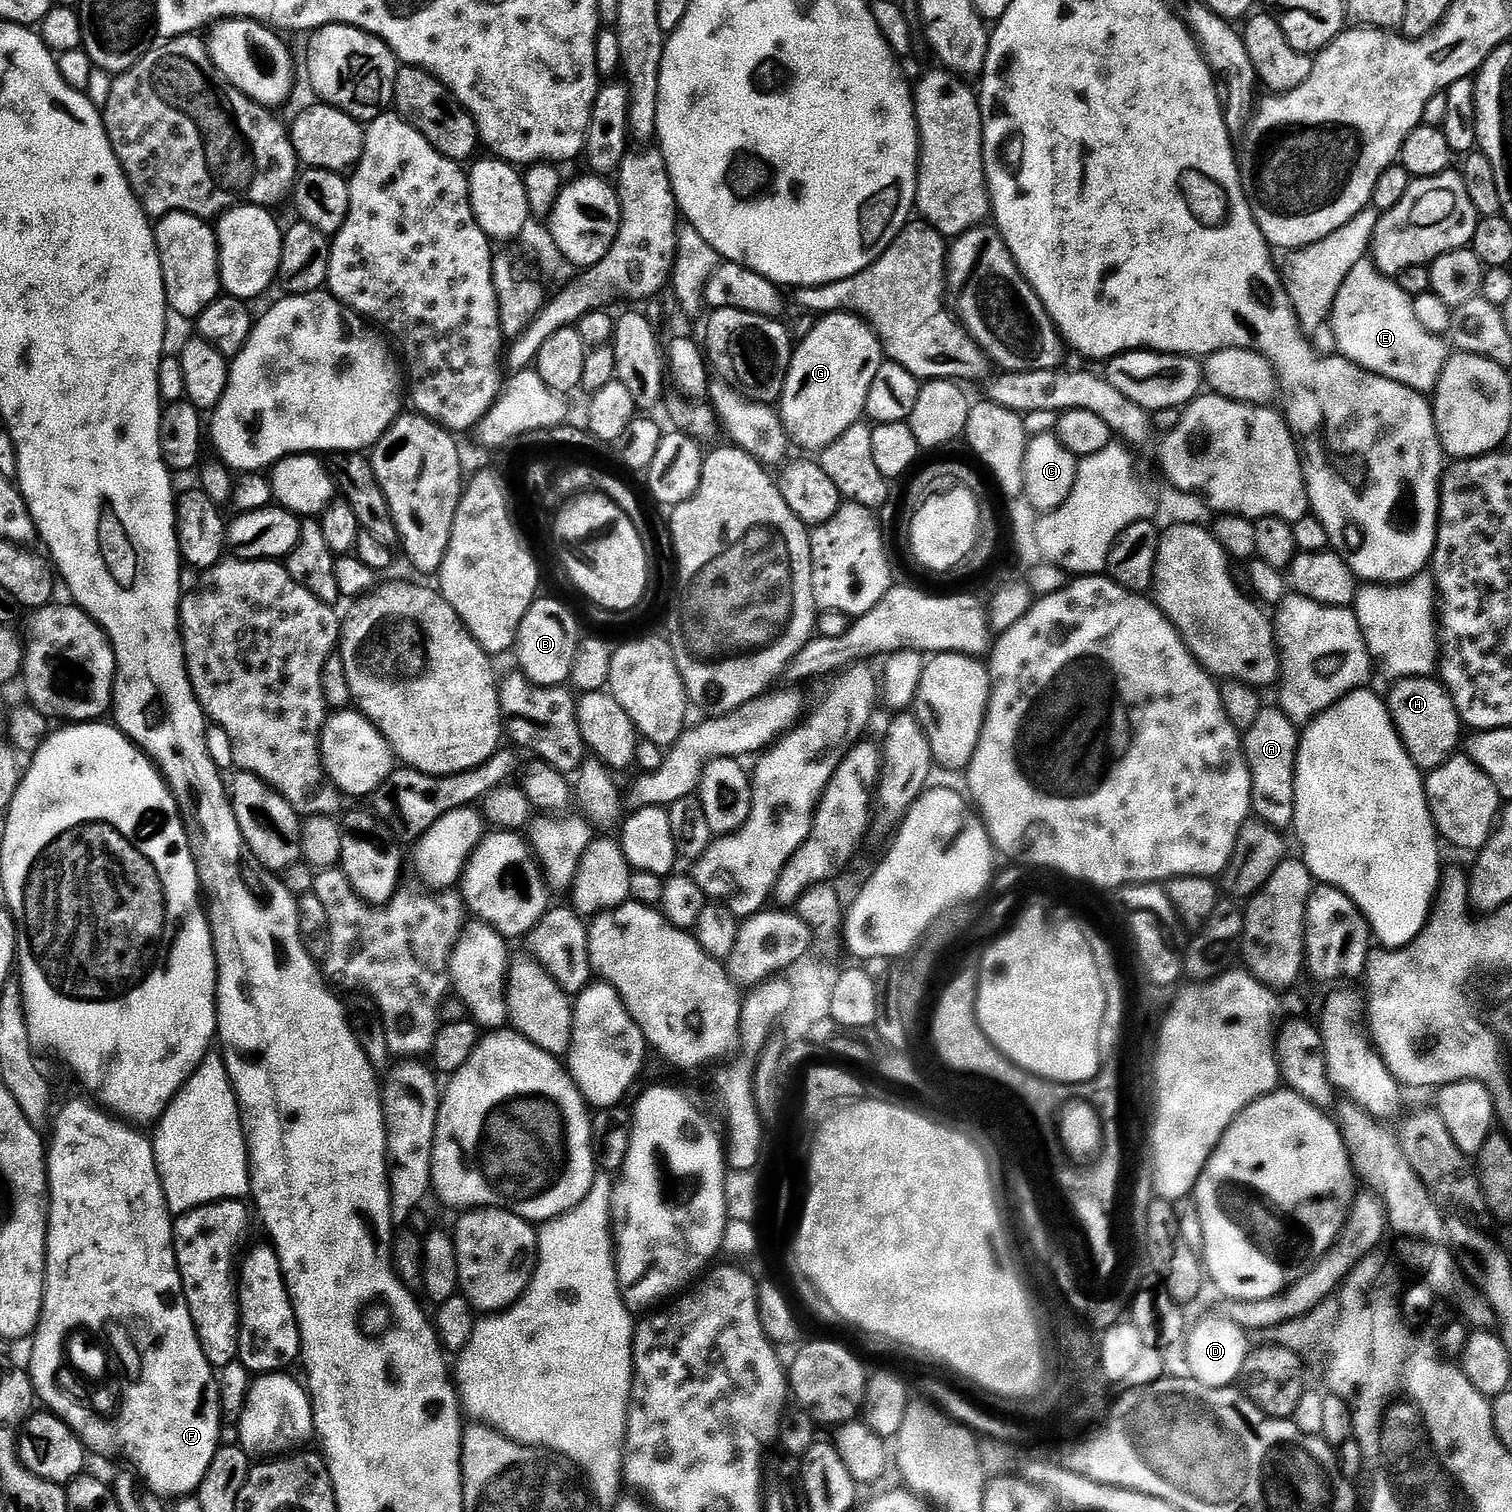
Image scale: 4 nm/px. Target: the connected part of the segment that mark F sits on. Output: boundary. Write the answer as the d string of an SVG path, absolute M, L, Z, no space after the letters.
M72 1100L61 1112L59 1109L58 1117L54 1122L56 1130L46 1148L50 1203L48 1205L48 1269L44 1283L42 1319L47 1324L56 1324L56 1328L68 1328L68 1324L92 1324L92 1328L104 1328L104 1332L112 1336L112 1344L120 1348L120 1356L124 1356L124 1364L128 1364L127 1375L132 1376L130 1383L123 1385L124 1397L120 1400L120 1412L116 1412L114 1416L120 1424L120 1440L124 1440L124 1448L128 1448L123 1459L136 1467L132 1467L135 1475L153 1496L188 1498L199 1489L202 1478L206 1478L206 1470L210 1470L210 1462L214 1462L217 1448L221 1447L219 1432L222 1417L216 1385L218 1376L212 1363L206 1358L206 1354L202 1354L202 1346L198 1342L198 1334L194 1330L190 1310L186 1306L186 1294L182 1290L182 1278L174 1254L174 1234L172 1233L174 1213L169 1210L166 1202L166 1194L156 1165L156 1149L153 1141L149 1137L147 1140L142 1133L135 1132L132 1129L135 1127L129 1126L123 1119L101 1110L95 1103L92 1104L87 1104L84 1100Z

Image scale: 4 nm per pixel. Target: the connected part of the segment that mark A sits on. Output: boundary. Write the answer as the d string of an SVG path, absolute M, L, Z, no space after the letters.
M1278 706L1261 707L1258 722L1243 733L1244 757L1252 775L1252 812L1277 830L1291 829L1296 819L1296 755L1300 745L1297 724Z

